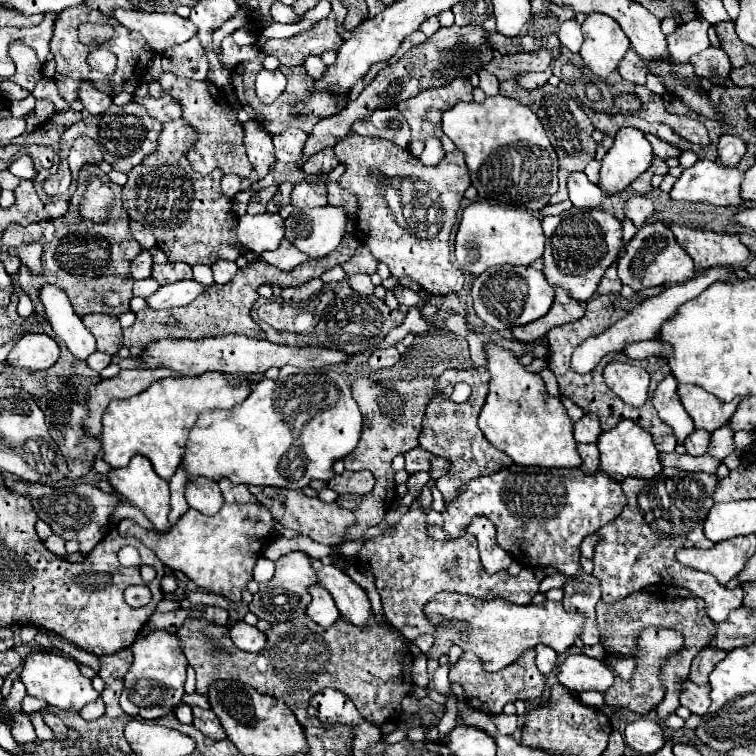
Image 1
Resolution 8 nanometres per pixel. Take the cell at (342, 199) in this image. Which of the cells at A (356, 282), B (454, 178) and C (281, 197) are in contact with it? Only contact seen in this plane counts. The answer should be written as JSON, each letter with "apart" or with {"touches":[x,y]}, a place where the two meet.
{"A":"apart","B":{"touches":[351,193]},"C":"apart"}

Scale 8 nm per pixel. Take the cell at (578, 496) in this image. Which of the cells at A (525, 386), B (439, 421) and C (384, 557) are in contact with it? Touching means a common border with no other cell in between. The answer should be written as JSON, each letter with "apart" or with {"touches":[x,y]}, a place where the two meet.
{"A":{"touches":[545,467]},"B":{"touches":[475,478]},"C":{"touches":[459,537]}}

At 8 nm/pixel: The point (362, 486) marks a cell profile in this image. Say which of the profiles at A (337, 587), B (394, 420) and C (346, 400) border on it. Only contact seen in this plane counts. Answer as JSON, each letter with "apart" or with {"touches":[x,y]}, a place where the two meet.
{"A":"apart","B":{"touches":[372,474]},"C":{"touches":[321,480]}}

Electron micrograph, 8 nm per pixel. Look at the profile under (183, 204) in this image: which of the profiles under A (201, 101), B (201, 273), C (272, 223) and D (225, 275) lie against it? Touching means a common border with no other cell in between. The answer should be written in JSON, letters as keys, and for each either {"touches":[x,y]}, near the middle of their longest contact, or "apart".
{"A":{"touches":[190,147]},"B":{"touches":[201,264]},"C":{"touches":[235,229]},"D":{"touches":[221,259]}}

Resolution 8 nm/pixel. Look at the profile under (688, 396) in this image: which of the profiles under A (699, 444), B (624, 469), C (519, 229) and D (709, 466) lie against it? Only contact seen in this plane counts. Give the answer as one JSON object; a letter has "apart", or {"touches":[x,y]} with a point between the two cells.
{"A":{"touches":[702,430]},"B":"apart","C":"apart","D":"apart"}

